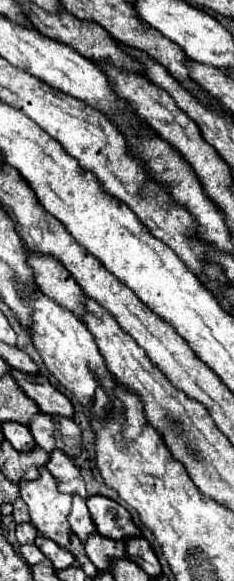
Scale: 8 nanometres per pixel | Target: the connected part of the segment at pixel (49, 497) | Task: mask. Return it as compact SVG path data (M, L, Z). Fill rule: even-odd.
M45 466L39 468L37 480L19 482L21 498L29 506L31 524L47 538L55 540L61 548L69 544L69 522L67 514L71 512L71 496L57 490L55 478Z

